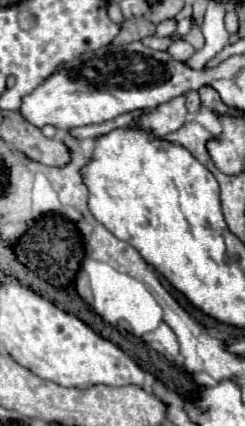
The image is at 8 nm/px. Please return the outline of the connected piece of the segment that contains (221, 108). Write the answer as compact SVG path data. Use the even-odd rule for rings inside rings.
M204 87L198 93L200 93L200 103L202 103L200 107L202 109L210 109L216 115L228 115L228 107L220 101L220 97L218 97L218 93L214 89Z

